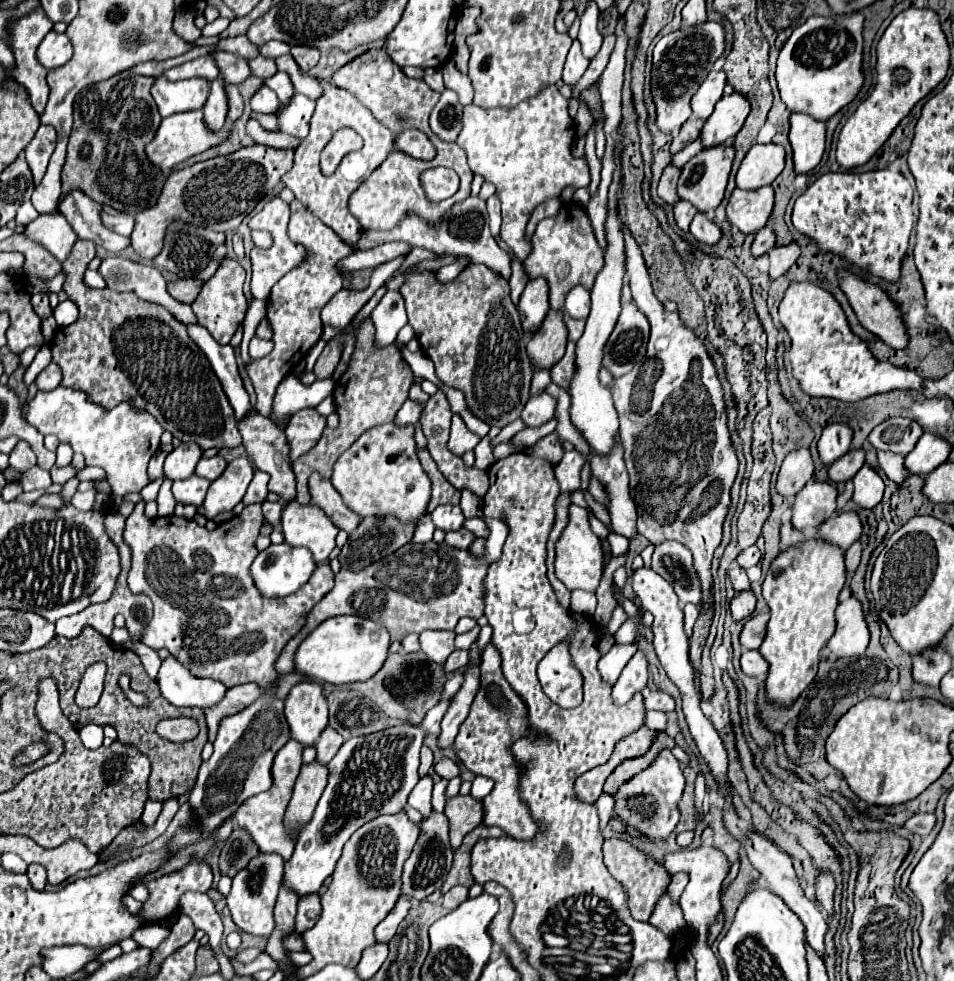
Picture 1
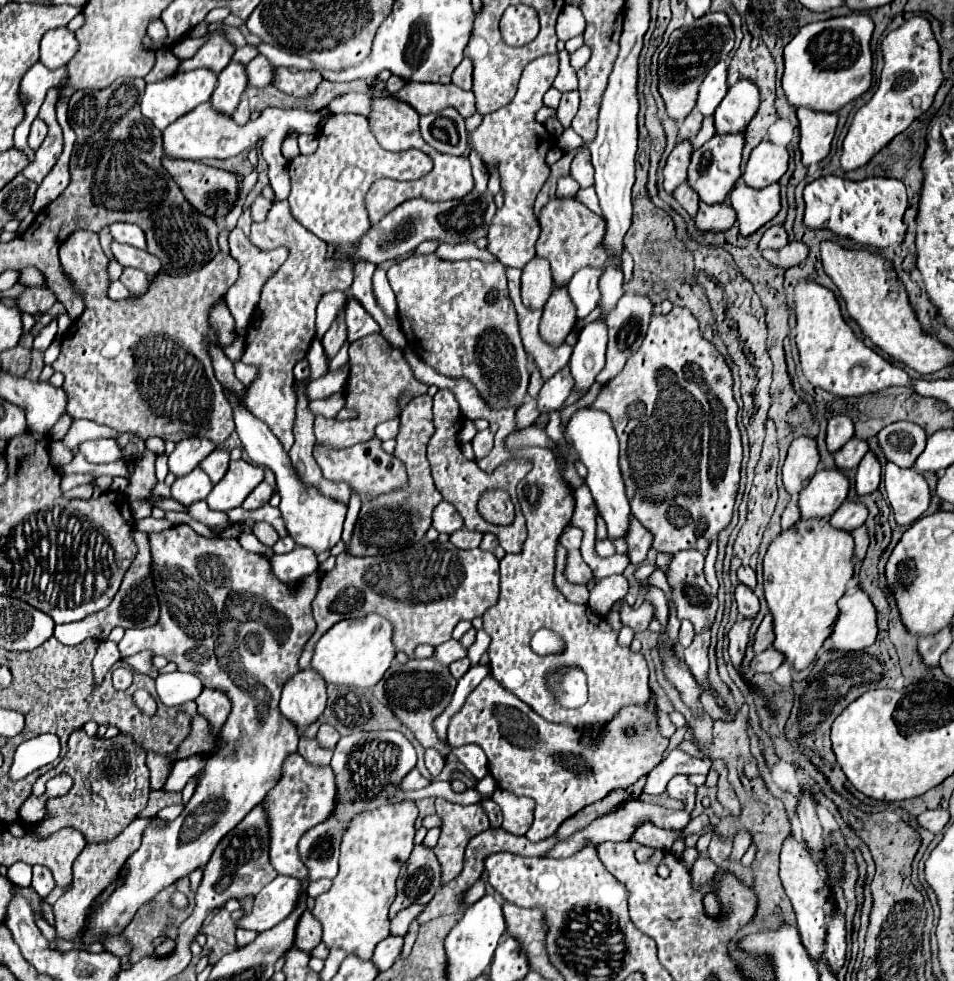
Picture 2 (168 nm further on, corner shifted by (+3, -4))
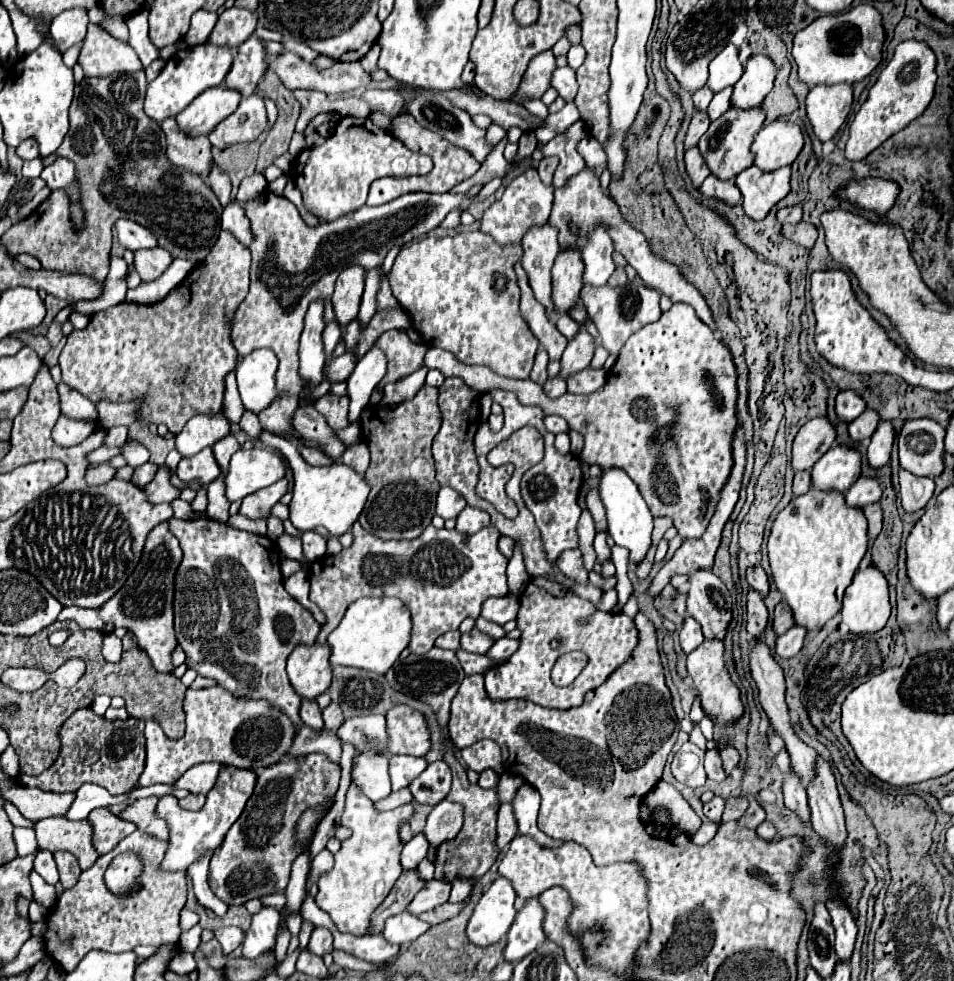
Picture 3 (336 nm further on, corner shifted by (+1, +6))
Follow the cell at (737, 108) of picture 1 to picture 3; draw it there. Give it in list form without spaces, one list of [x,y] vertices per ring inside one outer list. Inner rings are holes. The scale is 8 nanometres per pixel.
[[[751,56],[745,64],[745,72],[733,86],[731,106],[751,110],[761,106],[763,98],[771,92],[775,80],[775,64],[767,56]]]

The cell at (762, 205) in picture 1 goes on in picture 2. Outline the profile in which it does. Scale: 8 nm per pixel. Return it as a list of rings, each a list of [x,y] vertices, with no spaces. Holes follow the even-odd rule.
[[[737,184],[731,194],[731,206],[737,212],[739,230],[743,236],[751,236],[781,210],[781,190],[779,184],[755,190],[747,184]]]

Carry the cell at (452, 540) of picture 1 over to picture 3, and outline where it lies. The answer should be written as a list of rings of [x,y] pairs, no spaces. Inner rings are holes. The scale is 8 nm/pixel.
[[[467,506],[459,516],[457,516],[457,526],[455,530],[463,532],[463,534],[475,534],[479,530],[483,530],[485,526],[489,526],[489,514],[479,510],[479,508],[471,508]]]

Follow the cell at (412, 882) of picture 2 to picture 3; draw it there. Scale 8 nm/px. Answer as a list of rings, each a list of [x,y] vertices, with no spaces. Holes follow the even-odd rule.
[[[405,870],[399,880],[395,882],[395,888],[389,892],[389,896],[385,898],[385,902],[381,904],[381,908],[373,914],[371,924],[373,924],[373,932],[381,934],[383,932],[383,924],[387,918],[403,912],[407,908],[407,904],[413,900],[413,896],[425,886],[427,882],[419,878],[419,870]]]

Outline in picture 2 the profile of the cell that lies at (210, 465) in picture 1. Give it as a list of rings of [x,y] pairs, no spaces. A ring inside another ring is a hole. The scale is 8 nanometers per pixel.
[[[225,448],[213,450],[199,466],[209,474],[211,482],[217,484],[225,476],[225,472],[227,472],[227,466],[229,466],[229,450],[225,450]]]

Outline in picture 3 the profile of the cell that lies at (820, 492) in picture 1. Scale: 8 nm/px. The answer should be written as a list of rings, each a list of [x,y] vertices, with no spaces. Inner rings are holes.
[[[833,446],[813,466],[811,484],[817,490],[847,492],[861,474],[861,456],[857,450]]]

